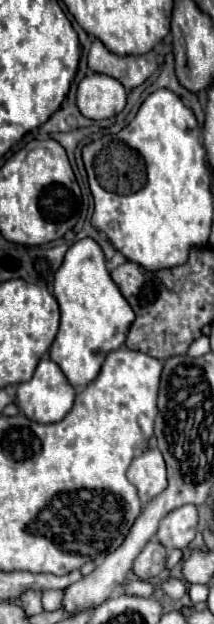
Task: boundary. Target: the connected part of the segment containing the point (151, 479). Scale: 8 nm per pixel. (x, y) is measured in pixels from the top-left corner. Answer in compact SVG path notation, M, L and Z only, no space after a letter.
M149 449L143 455L135 457L127 471L127 479L137 487L143 505L157 497L167 487L167 473L161 451Z

